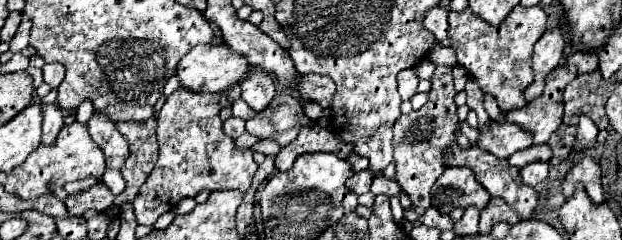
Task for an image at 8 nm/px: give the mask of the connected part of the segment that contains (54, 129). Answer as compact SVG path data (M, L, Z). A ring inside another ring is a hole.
M41 104L43 110L43 142L51 144L61 130L63 124L63 114L57 108L57 104Z

